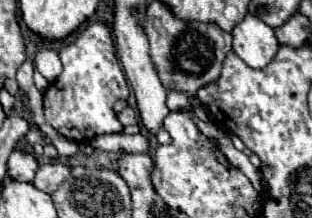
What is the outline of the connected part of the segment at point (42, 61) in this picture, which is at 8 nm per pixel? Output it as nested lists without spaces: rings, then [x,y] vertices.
[[[39,50],[35,56],[35,68],[51,82],[55,80],[55,76],[59,76],[59,72],[63,70],[61,62],[57,60],[57,52],[53,50]]]

